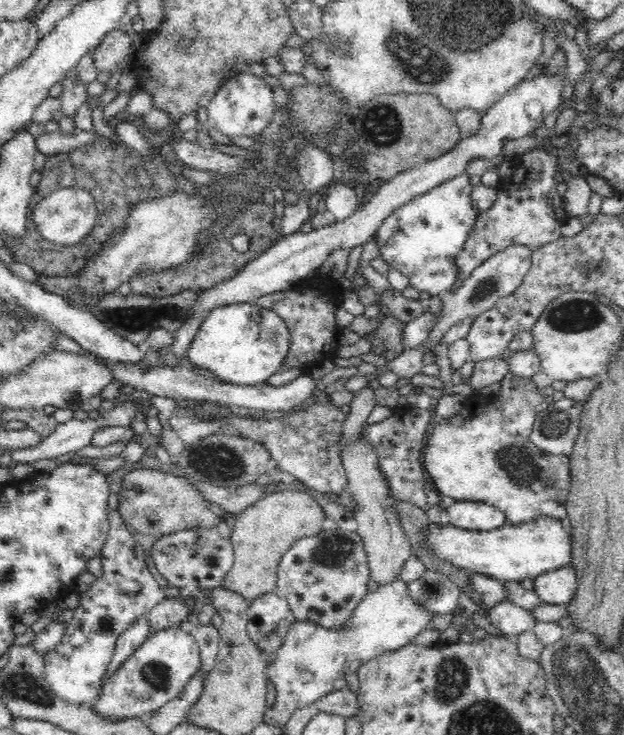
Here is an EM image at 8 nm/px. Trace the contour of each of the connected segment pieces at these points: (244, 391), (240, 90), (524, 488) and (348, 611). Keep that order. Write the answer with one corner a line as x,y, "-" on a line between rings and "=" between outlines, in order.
103,359
107,369
113,374
115,380
123,384
133,386
136,389
146,390
156,396
173,398
177,404
191,403
191,400
198,402
206,401
218,403
226,407
244,408
253,412
280,412
280,410
291,410
293,406
300,406
304,400
308,400
316,390
316,378
312,373
301,373
292,382
281,386
266,384
256,386
235,385
226,382
216,382
196,374
190,368
167,367
166,365
142,368
141,363
120,363
=
249,72
237,73
236,76
221,84
207,109
206,126
220,130
229,137
252,137
264,132
278,111
270,85
264,81
263,77
256,77
=
512,371
506,373
506,376
501,380
501,390
497,394
481,393
478,396
472,394
463,402
463,408
449,419
438,419
436,426
429,436
426,446
423,449
423,466
425,471
432,477
434,489
439,495
450,497
456,501
476,501
485,502
490,506
499,508
506,516
507,523
526,523
537,520
541,517
554,518
561,520
567,516
567,508
565,504
571,490
571,463
568,457
558,456
546,453
540,450
533,442
530,442
530,435
533,431
533,424
536,420
538,412
550,408
553,399
550,396
541,395
538,393
536,383
532,378
520,378
514,376
=
320,532
299,538
282,555
275,594
286,599
296,622
310,621
340,630
368,594
371,570
363,540
356,532

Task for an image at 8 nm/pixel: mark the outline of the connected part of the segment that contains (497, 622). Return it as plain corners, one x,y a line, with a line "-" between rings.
508,600
500,602
494,608
488,608
486,614
503,636
511,639
515,639
522,632
533,630
536,622
529,609
516,606

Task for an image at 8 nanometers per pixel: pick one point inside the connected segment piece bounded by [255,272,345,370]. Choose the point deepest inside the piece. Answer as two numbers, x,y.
308,309

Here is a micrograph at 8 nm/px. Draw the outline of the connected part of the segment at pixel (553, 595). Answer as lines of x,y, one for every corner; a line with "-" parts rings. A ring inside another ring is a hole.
571,564
539,574
534,581
534,592
541,602
568,604
572,602
578,583

